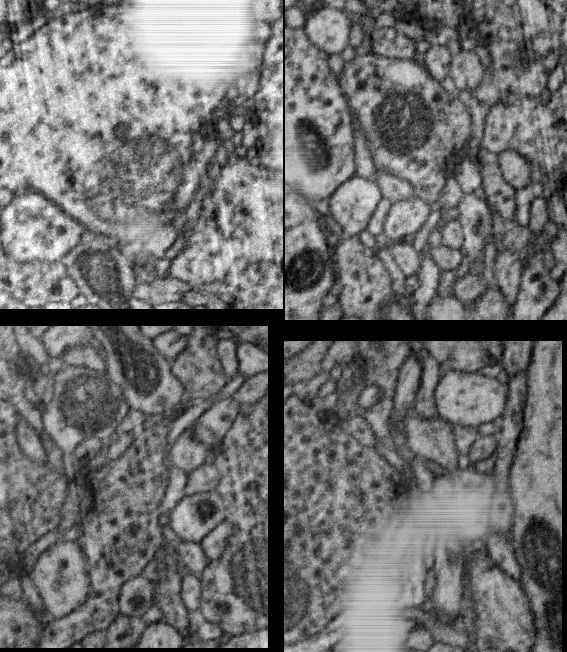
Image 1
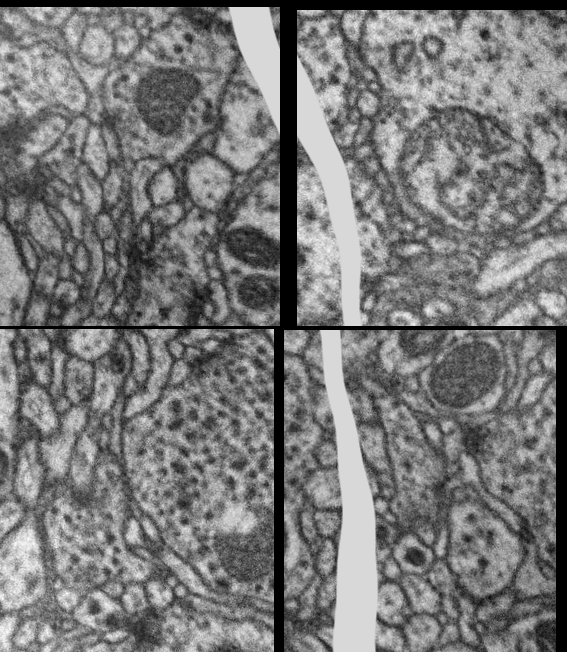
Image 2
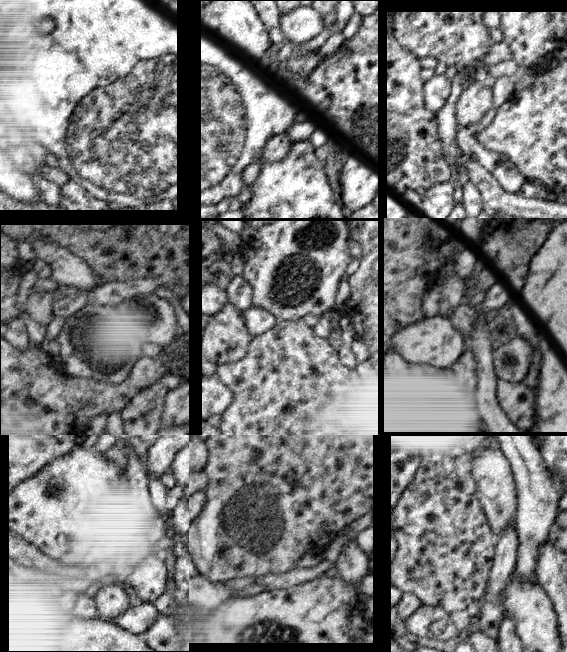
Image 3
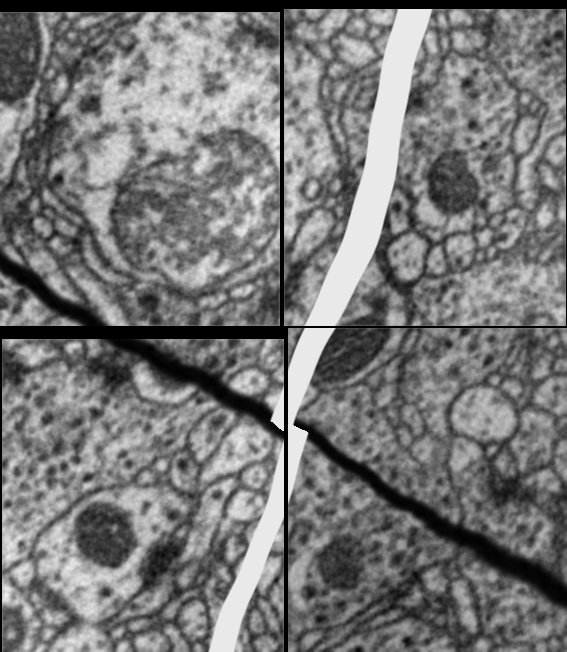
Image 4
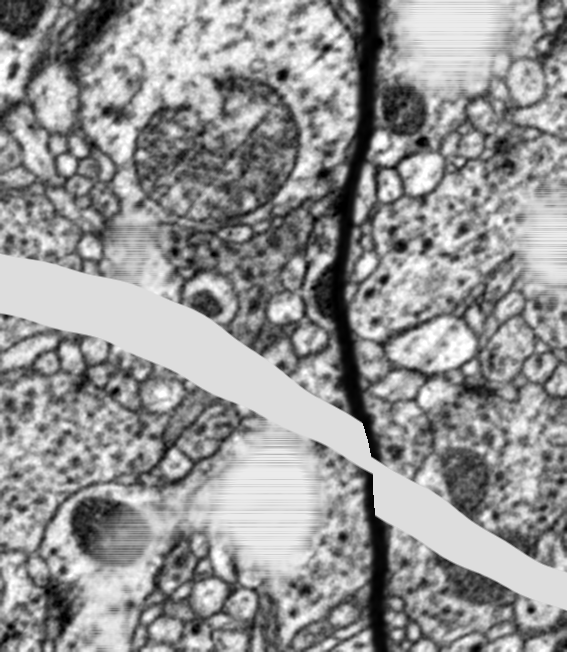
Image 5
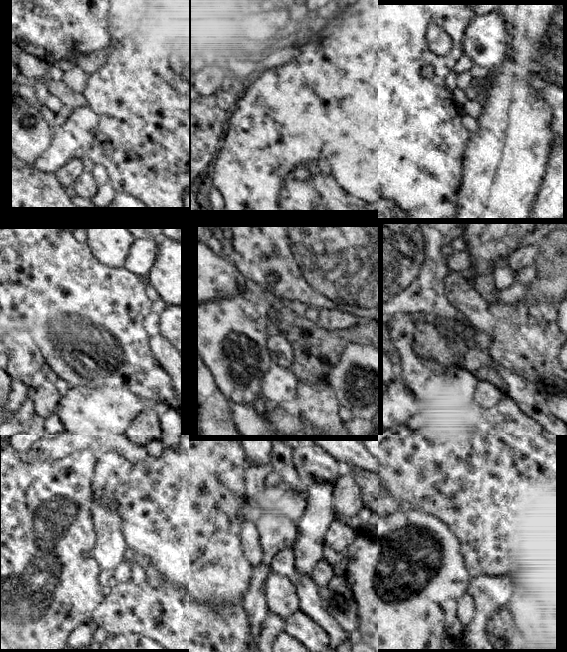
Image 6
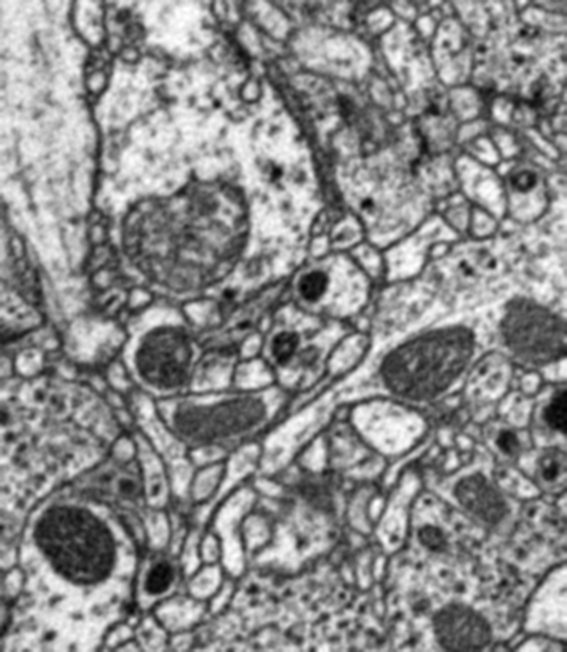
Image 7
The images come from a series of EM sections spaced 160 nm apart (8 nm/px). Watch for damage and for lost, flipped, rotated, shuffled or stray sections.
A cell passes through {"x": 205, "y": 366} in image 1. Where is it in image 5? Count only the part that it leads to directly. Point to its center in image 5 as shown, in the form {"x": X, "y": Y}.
{"x": 280, "y": 361}

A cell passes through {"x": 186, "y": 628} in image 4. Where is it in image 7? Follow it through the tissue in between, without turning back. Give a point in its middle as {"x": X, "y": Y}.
{"x": 180, "y": 613}

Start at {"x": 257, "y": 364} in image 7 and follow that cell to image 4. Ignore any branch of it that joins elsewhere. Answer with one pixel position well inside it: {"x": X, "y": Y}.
{"x": 251, "y": 384}

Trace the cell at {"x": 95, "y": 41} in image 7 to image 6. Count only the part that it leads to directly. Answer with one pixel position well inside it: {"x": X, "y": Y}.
{"x": 483, "y": 41}

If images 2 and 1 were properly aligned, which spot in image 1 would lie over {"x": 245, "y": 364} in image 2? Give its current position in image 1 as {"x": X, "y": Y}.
{"x": 296, "y": 416}

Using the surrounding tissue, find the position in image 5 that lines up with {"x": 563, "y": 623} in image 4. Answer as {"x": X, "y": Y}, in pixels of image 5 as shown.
{"x": 508, "y": 610}

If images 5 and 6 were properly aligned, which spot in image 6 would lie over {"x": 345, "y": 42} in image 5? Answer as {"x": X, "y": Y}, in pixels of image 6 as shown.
{"x": 240, "y": 105}

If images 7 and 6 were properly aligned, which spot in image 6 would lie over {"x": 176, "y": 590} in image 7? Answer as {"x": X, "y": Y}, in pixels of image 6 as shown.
{"x": 311, "y": 600}

